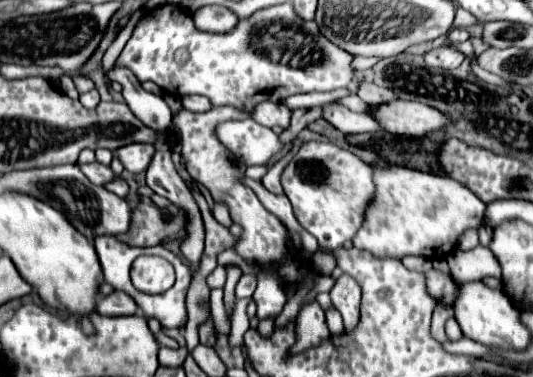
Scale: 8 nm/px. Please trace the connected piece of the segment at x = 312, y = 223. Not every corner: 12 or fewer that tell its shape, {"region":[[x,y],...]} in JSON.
{"region":[[330,141],[286,165],[282,187],[322,249],[352,241],[372,167]]}

